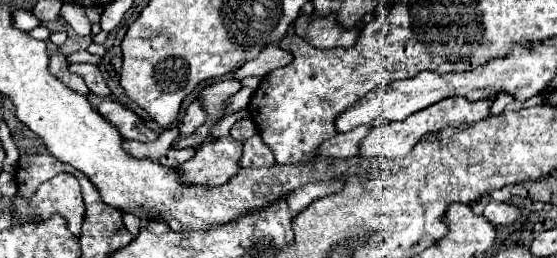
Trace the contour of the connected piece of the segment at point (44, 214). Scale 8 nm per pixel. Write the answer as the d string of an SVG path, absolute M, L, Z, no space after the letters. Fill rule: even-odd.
M57 174L51 180L43 182L31 202L17 200L19 212L23 218L31 214L47 220L53 214L59 214L71 226L71 234L79 236L79 228L83 224L85 204L81 198L81 186L71 174Z

